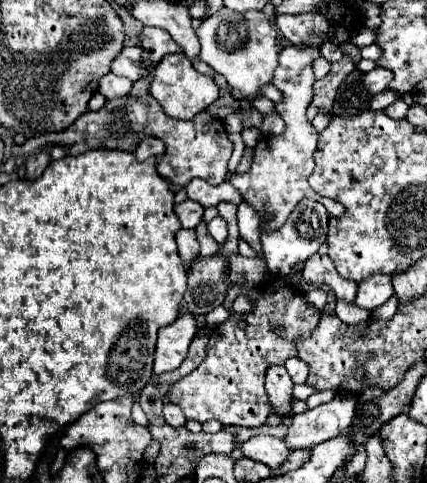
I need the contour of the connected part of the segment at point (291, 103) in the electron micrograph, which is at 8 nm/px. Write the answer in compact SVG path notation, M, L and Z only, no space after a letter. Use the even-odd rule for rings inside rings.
M299 43L299 45L289 45L289 47L281 49L279 67L273 73L271 83L283 95L283 99L279 103L275 103L275 111L285 121L285 131L281 135L263 137L255 147L251 169L245 175L231 177L231 183L241 191L243 199L247 203L251 203L261 213L261 229L279 229L283 225L285 217L293 211L295 203L299 203L305 197L313 197L319 203L323 203L331 217L337 217L343 213L343 207L337 201L317 195L307 183L307 177L313 173L313 165L315 165L313 153L315 153L315 145L317 145L317 137L319 137L319 133L315 131L315 127L311 125L311 121L305 115L305 111L313 99L313 83L315 83L313 61L317 57L321 57L319 45Z

